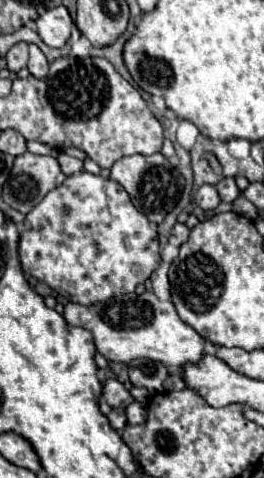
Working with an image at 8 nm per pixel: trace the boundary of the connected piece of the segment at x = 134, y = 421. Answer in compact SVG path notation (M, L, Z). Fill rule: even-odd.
M133 401L133 403L125 409L125 413L127 413L127 423L129 423L129 425L139 425L139 423L143 423L143 421L147 419L147 409L145 409L145 405L141 405L141 403L137 403L137 401Z

